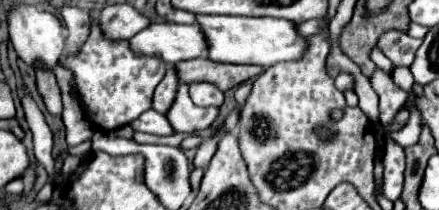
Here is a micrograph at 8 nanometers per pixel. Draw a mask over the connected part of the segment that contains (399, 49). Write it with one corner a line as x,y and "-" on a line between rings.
388,32
388,36
380,38
378,48
394,62
394,66
410,66
414,62
414,54
420,48
422,40
412,38
402,32

